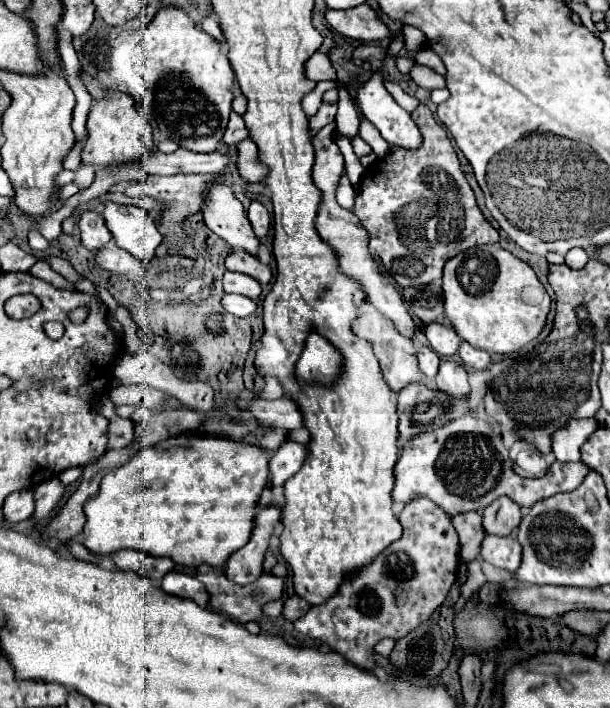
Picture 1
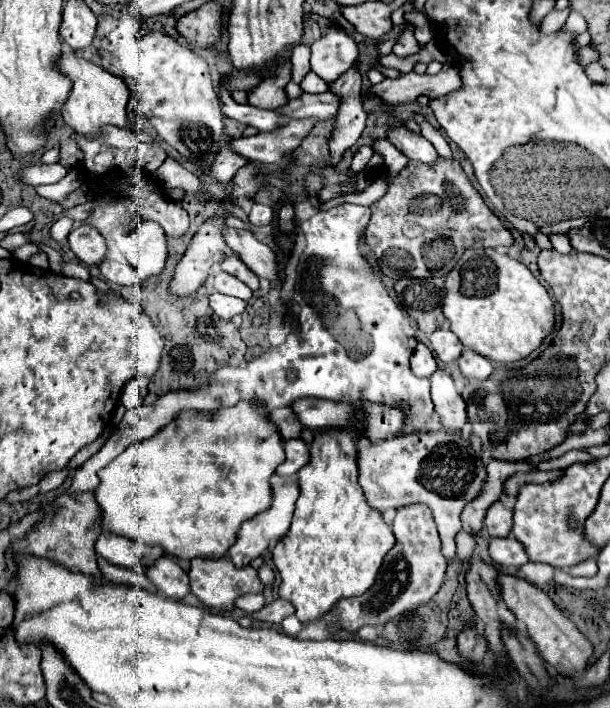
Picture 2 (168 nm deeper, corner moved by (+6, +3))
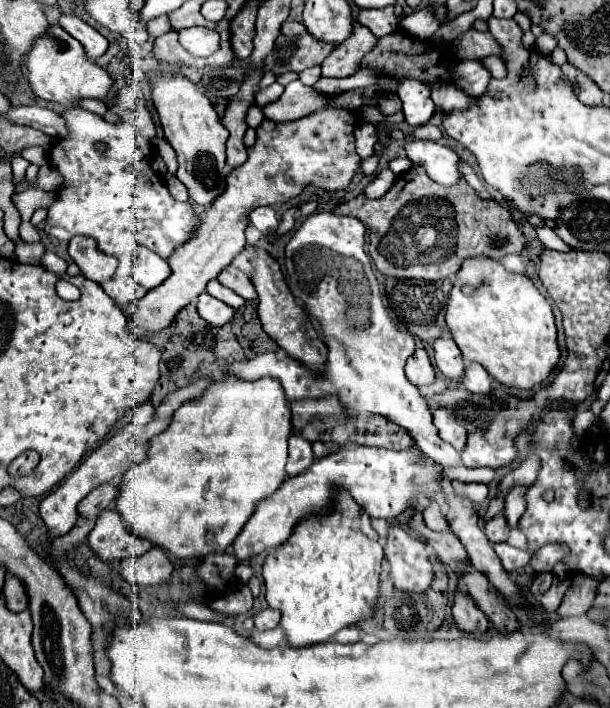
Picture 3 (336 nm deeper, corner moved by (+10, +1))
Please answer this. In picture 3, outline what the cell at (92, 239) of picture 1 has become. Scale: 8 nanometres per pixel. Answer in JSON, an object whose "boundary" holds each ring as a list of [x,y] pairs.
{"boundary":[[[75,236],[69,242],[71,260],[79,266],[81,274],[97,284],[103,284],[113,278],[117,270],[117,258],[101,252],[93,238],[89,236]]]}

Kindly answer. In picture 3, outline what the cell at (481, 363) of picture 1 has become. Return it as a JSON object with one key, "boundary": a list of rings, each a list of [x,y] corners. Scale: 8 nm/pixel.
{"boundary":[[[471,364],[465,370],[465,374],[461,378],[461,384],[473,394],[485,394],[487,396],[491,392],[491,378],[481,364]]]}

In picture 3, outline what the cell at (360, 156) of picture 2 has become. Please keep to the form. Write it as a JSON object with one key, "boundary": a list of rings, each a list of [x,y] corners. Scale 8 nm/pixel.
{"boundary":[[[361,122],[357,126],[357,154],[361,154],[361,158],[369,158],[373,154],[373,146],[377,142],[377,130],[373,124],[369,122]]]}

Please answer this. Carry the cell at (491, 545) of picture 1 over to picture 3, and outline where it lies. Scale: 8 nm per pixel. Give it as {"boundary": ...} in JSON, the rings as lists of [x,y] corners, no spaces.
{"boundary":[[[503,542],[503,544],[493,544],[493,550],[495,550],[495,554],[499,556],[499,560],[501,560],[501,564],[503,564],[503,568],[505,568],[507,572],[521,570],[521,568],[525,568],[525,566],[529,564],[529,560],[531,560],[531,554],[529,554],[527,550],[513,548],[513,546],[509,546],[507,542]]]}

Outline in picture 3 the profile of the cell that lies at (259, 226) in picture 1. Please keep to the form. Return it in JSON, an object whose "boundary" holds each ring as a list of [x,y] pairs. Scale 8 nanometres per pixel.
{"boundary":[[[261,206],[261,208],[253,210],[253,214],[249,216],[249,220],[265,236],[275,236],[277,226],[279,226],[277,214],[275,214],[275,210],[271,206]]]}

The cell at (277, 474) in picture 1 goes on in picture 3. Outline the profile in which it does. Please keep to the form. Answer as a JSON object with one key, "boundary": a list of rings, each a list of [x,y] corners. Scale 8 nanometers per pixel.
{"boundary":[[[291,434],[289,436],[289,462],[287,462],[289,476],[297,476],[297,474],[305,472],[311,464],[313,464],[311,442],[297,434]]]}

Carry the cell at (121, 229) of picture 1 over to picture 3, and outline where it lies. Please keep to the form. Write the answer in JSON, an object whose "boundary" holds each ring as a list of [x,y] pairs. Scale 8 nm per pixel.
{"boundary":[[[139,248],[137,258],[135,258],[133,276],[145,290],[151,290],[151,288],[163,284],[171,276],[171,268],[169,268],[167,260],[161,260],[151,250]]]}

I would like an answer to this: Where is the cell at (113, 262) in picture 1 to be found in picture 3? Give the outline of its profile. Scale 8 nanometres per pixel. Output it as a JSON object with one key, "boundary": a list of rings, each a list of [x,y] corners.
{"boundary":[[[113,278],[113,280],[109,280],[109,282],[105,282],[105,286],[101,286],[103,288],[103,292],[113,300],[113,302],[117,302],[117,306],[129,306],[129,304],[133,304],[133,302],[137,302],[139,298],[143,298],[145,296],[145,288],[141,286],[141,284],[137,284],[137,282],[131,282],[129,278]]]}

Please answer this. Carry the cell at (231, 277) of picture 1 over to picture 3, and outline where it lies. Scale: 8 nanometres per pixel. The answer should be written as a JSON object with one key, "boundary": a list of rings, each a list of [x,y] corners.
{"boundary":[[[211,280],[209,284],[207,284],[207,292],[211,294],[211,296],[215,296],[217,300],[221,300],[221,302],[225,302],[225,304],[229,304],[231,308],[241,308],[243,304],[245,304],[245,300],[241,300],[239,298],[239,294],[235,294],[233,290],[229,290],[229,288],[225,288],[223,284],[219,284],[217,280]]]}

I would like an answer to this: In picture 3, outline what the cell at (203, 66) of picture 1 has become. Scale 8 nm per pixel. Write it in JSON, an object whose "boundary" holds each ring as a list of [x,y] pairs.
{"boundary":[[[159,74],[151,78],[151,84],[153,84],[155,110],[159,114],[165,138],[171,144],[171,148],[177,152],[179,170],[175,176],[187,186],[189,198],[195,204],[209,208],[215,202],[215,198],[221,196],[225,190],[227,130],[221,124],[211,102],[187,78]]]}

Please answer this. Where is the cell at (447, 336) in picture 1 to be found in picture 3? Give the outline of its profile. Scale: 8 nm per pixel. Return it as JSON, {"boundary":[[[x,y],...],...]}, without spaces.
{"boundary":[[[439,338],[433,342],[435,350],[435,362],[437,368],[443,372],[445,378],[449,380],[459,380],[465,372],[465,364],[461,358],[461,350],[457,348],[453,338]]]}

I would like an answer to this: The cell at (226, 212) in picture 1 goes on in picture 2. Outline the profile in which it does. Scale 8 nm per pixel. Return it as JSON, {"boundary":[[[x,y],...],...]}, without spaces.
{"boundary":[[[225,228],[223,230],[227,246],[259,276],[271,280],[273,288],[279,288],[281,282],[277,280],[277,258],[273,250],[259,242],[249,230],[235,230],[235,228]]]}

